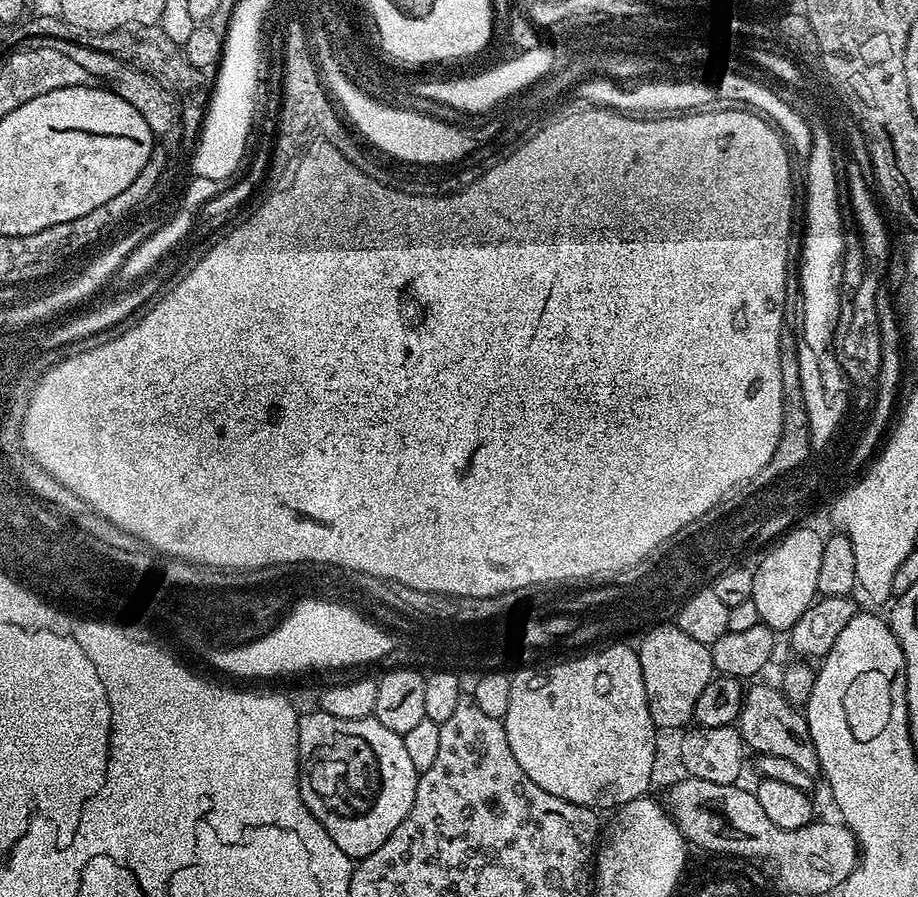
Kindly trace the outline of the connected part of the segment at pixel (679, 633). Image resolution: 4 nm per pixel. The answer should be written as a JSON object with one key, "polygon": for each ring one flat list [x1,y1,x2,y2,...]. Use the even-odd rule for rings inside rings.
{"polygon":[[661,622,649,627,644,641,638,644,642,666,642,682,646,686,646,698,650,706,650,718,656,727,687,729,693,723,694,706,698,697,714,679,712,649,709,645,690,638,672,622]]}

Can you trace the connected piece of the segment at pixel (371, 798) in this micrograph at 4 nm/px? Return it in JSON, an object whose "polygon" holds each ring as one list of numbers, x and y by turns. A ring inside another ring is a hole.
{"polygon":[[313,710,301,715,298,719,298,758,300,759,300,793,304,805,322,822,326,834,334,838,338,850,342,850,353,861,366,859,382,842,398,830,398,826,410,814,410,806,414,806,416,781,418,774,406,755,404,737,394,730,386,730,382,722,374,718,351,720,350,718,334,718,334,714,326,714]]}

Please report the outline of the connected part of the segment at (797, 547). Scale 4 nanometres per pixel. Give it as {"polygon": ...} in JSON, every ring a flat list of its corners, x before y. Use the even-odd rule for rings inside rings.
{"polygon":[[804,526,795,527,788,536,779,538,767,549,768,553,760,560,760,565,754,568,754,590,752,601,758,606,760,622,767,624,773,630,789,630,798,622,808,607,817,599,818,570,822,570,822,550,825,537,814,530,808,530]]}

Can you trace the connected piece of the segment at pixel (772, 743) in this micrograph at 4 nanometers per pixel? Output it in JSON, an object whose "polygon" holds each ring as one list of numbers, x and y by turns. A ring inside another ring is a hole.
{"polygon":[[755,684,745,691,740,701,738,727,745,745,751,751,753,748,756,754,775,754,778,758,787,758,789,762,794,762,794,766,815,777,820,772,820,763,818,750,814,750,814,738,810,738,807,715,797,705,791,704,779,687]]}

